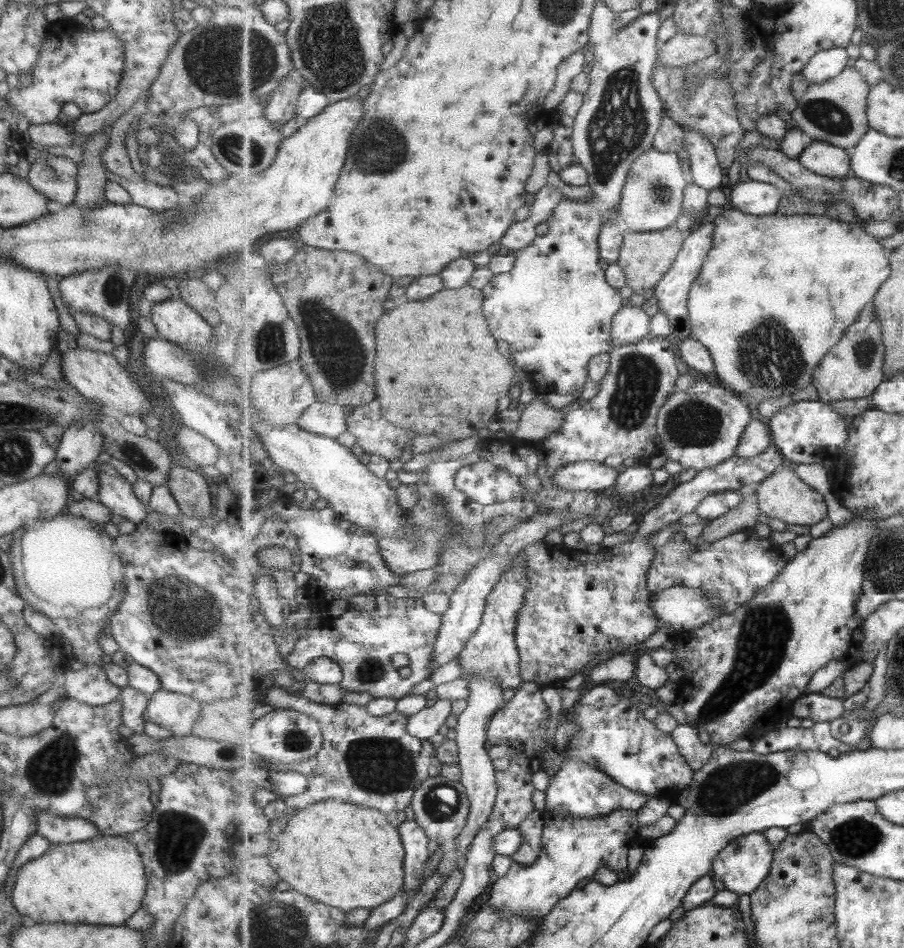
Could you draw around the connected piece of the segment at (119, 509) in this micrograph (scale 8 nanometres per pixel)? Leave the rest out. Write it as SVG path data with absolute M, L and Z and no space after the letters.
M93 460L91 468L97 471L97 498L112 514L123 517L134 524L143 522L150 510L135 498L131 485L107 462Z

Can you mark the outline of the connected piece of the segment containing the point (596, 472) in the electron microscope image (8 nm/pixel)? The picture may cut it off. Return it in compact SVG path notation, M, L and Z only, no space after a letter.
M573 462L552 476L552 484L571 492L594 491L599 494L615 486L621 474L601 462Z

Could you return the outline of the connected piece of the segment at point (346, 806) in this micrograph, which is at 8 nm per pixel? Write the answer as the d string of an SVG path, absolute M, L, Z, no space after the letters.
M330 798L297 810L277 840L257 841L255 846L269 856L285 887L345 913L359 908L377 909L393 901L404 889L406 848L402 836L388 816L377 809Z

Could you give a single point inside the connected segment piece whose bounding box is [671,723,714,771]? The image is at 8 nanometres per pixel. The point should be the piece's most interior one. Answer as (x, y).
(698, 754)

